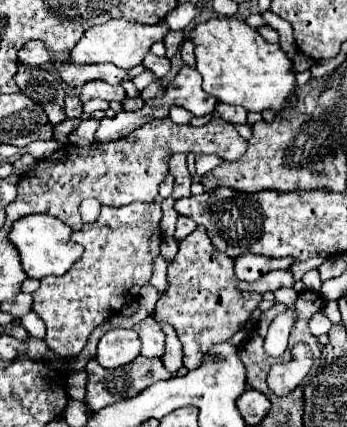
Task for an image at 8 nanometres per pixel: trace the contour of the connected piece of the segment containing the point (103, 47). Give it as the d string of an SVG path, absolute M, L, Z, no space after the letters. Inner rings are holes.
M113 18L107 20L105 24L99 26L91 26L87 28L87 32L83 34L83 38L77 42L77 46L71 50L71 62L75 64L95 64L95 62L113 62L119 68L133 68L137 64L143 62L145 54L149 52L149 48L163 40L163 36L167 34L169 26L165 20L161 20L161 24L139 24L127 18Z

